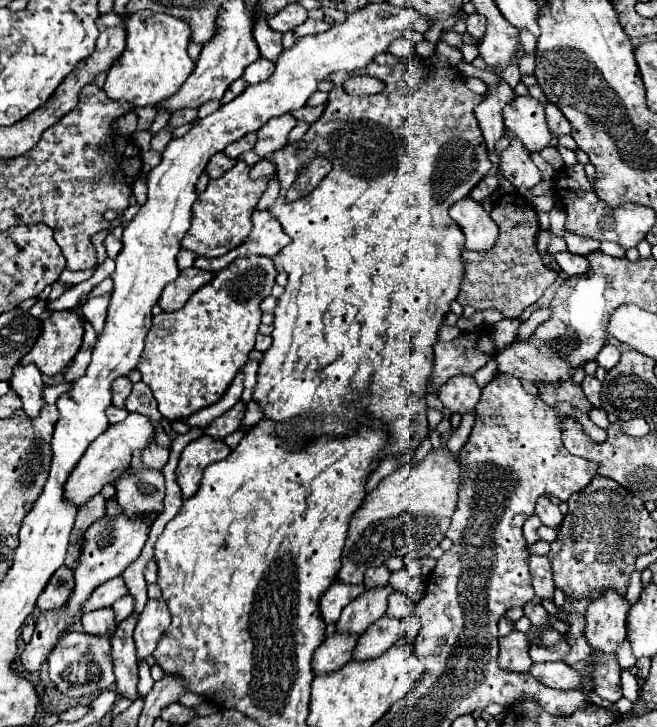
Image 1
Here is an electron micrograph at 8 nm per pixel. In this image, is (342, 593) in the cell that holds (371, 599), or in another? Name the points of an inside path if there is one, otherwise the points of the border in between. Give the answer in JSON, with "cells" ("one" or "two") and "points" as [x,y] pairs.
{"cells":"two","points":[[336,624],[342,610],[353,599],[362,595],[366,589]]}

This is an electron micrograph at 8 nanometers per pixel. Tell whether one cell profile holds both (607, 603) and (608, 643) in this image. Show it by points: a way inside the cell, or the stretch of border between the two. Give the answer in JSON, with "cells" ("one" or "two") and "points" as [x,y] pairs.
{"cells":"one","points":[[613,621],[603,642]]}

